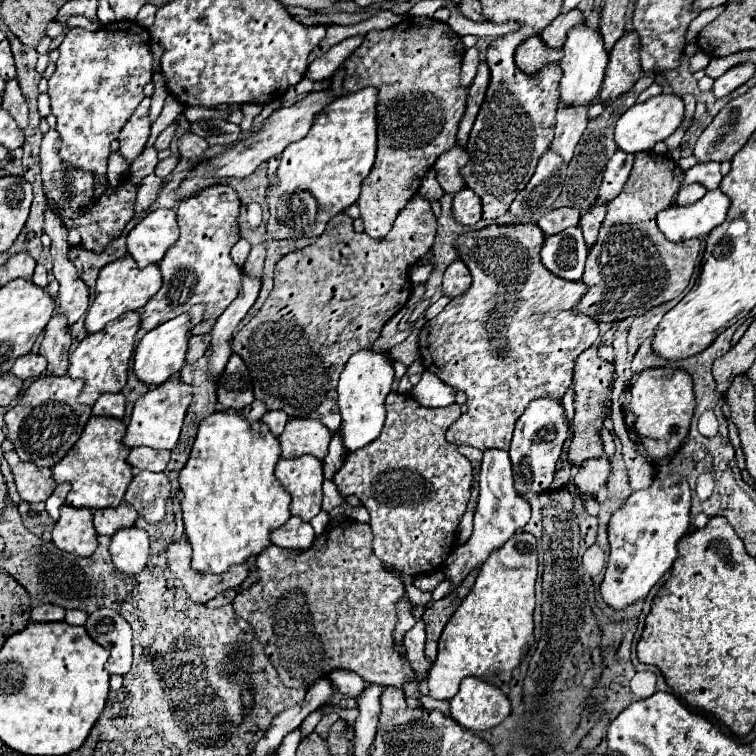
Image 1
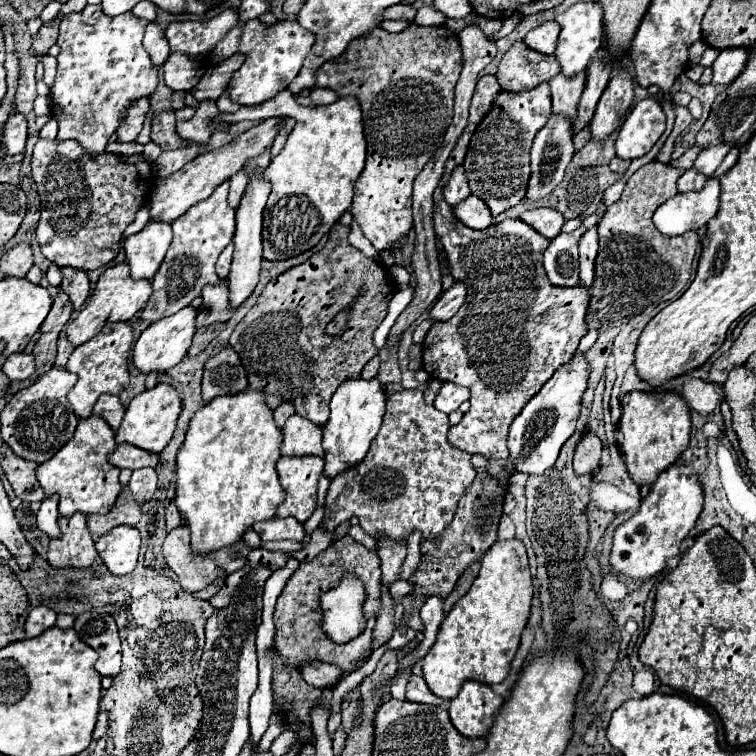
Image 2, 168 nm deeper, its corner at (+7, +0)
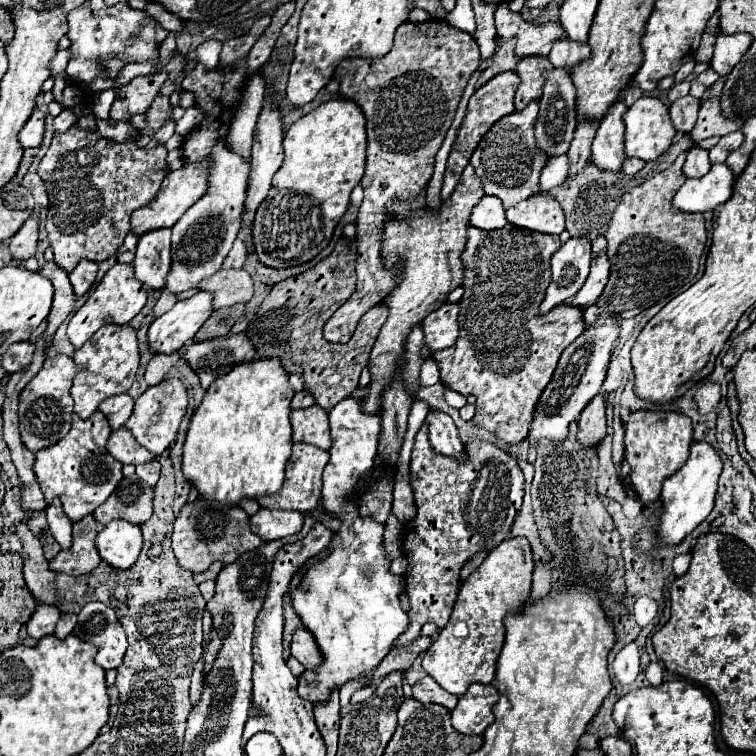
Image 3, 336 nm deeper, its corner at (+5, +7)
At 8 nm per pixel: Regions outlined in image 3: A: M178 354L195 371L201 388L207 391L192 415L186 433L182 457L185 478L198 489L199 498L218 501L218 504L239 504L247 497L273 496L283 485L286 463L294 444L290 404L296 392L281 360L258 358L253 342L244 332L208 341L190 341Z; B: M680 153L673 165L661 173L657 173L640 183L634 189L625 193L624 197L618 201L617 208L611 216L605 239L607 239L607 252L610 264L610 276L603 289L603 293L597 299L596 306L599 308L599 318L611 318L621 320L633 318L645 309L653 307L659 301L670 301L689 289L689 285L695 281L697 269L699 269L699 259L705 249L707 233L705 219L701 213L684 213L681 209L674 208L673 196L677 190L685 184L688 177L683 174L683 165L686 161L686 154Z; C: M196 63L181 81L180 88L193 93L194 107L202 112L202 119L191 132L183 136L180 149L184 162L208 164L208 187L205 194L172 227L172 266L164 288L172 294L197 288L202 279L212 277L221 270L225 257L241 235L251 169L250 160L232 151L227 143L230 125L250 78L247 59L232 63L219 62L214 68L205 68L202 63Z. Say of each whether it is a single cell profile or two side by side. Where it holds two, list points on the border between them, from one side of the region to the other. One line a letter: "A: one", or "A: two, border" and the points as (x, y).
A: two, border (257, 358), (254, 357), (237, 364), (230, 371), (220, 375), (206, 390)
B: one
C: one

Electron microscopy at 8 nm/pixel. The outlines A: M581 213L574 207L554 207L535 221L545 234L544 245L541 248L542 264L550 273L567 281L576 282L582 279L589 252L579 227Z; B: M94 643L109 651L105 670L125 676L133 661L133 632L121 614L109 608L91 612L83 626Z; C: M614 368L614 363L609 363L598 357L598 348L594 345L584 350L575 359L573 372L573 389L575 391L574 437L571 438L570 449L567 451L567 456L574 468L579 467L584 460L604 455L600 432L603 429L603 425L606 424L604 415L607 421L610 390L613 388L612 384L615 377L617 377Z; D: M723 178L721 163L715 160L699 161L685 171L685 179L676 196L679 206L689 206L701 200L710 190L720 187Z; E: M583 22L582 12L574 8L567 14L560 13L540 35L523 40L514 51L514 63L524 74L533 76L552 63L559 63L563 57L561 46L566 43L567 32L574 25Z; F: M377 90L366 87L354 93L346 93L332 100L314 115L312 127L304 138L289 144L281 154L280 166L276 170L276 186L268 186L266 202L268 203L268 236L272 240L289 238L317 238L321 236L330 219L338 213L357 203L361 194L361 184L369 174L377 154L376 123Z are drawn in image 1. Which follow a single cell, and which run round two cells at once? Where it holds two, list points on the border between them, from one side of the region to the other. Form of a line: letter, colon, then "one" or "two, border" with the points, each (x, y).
A: two, border (578, 226), (566, 227), (562, 231), (545, 237)
B: one
C: one
D: two, border (681, 186), (697, 182), (709, 190)
E: two, border (539, 35), (541, 41), (548, 48), (560, 48)
F: one

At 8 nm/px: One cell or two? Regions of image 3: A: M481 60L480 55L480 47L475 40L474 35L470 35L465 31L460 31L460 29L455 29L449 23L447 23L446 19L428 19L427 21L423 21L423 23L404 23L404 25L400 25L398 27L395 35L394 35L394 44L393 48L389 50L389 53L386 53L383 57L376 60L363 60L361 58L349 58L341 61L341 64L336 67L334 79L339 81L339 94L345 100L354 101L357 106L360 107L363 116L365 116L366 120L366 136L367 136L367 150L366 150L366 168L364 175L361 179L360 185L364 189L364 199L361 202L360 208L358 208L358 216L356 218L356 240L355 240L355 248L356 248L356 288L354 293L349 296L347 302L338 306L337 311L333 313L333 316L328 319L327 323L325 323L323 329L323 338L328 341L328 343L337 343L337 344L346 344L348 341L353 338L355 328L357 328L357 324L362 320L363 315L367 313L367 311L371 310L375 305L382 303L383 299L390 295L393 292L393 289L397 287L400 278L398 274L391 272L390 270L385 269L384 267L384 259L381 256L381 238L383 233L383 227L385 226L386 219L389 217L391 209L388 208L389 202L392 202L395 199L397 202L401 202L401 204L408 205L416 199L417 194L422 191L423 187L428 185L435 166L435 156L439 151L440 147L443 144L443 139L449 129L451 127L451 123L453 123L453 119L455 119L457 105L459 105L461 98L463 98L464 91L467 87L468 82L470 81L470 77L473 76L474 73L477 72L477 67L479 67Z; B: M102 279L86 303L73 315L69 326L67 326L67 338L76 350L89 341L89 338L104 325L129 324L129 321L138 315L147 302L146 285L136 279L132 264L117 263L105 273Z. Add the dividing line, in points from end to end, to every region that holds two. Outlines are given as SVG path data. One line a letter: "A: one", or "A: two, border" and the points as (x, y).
A: one
B: one

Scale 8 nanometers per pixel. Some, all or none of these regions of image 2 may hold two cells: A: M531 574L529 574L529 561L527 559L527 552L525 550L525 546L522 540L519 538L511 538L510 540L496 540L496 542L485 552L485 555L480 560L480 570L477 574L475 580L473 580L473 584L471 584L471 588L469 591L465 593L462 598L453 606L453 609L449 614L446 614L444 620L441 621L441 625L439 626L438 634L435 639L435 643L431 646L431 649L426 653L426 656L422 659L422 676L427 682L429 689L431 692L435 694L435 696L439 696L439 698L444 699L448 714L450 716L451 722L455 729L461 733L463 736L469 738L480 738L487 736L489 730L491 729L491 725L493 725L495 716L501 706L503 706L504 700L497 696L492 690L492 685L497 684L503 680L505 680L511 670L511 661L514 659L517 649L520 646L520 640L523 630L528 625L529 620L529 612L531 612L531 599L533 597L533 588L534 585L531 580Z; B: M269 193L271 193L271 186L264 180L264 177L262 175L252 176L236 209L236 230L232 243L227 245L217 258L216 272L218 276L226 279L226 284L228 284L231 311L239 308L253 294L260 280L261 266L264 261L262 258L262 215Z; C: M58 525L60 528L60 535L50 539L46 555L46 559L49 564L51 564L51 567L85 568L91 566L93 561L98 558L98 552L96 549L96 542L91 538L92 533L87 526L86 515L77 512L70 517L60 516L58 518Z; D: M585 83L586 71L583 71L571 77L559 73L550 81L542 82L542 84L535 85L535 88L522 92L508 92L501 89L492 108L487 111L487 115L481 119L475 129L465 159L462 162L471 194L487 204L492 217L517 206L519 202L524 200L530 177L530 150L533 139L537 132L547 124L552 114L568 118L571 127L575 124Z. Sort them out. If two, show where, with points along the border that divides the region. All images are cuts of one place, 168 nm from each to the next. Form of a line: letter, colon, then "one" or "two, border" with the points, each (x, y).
A: two, border (491, 686), (476, 679), (468, 679), (456, 694), (446, 702)
B: two, border (232, 242), (234, 248), (226, 279)
C: one
D: two, border (549, 81), (550, 97), (552, 113)

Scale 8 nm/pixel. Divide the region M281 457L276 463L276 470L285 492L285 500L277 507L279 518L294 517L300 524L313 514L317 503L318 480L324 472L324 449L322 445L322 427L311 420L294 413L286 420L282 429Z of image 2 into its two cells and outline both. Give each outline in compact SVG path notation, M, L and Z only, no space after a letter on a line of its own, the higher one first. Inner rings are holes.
M294 413L282 429L281 457L315 455L324 458L322 427Z
M315 455L279 457L276 470L286 495L277 507L277 517L294 517L304 524L319 506L318 480L324 472L324 458Z

